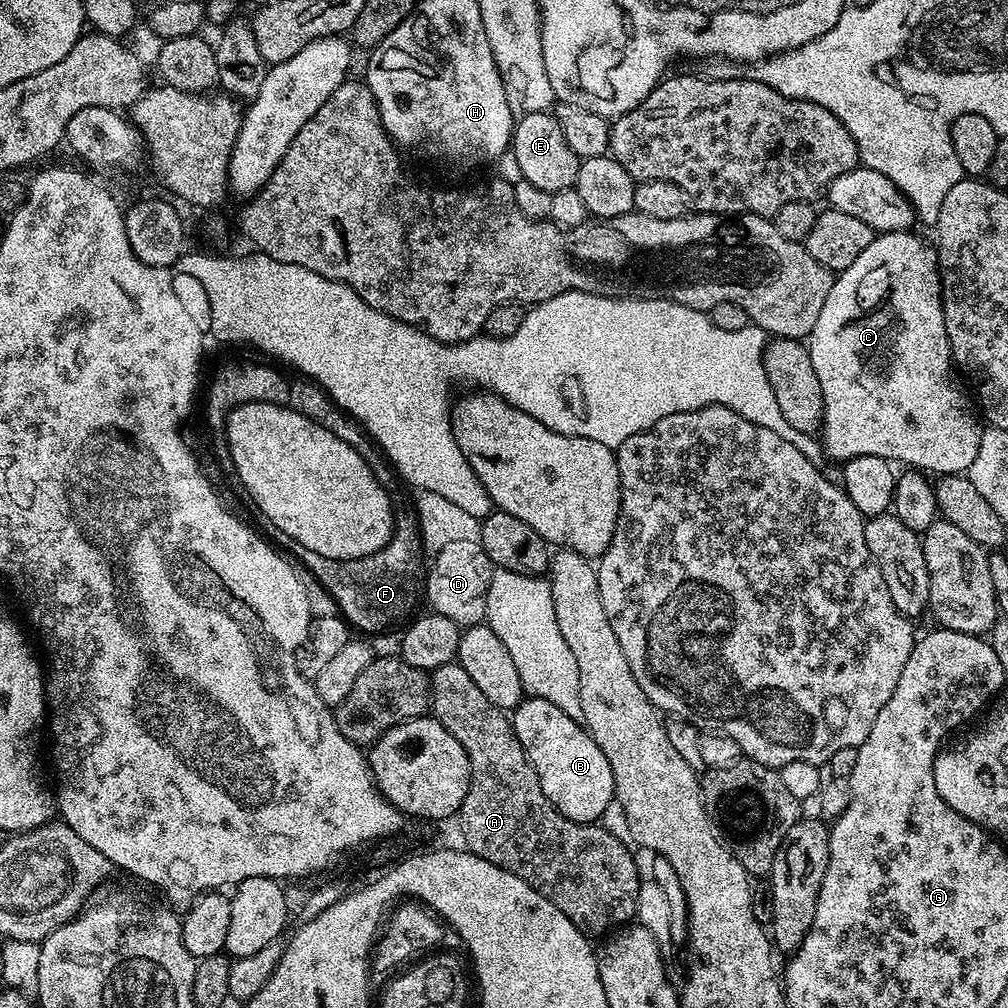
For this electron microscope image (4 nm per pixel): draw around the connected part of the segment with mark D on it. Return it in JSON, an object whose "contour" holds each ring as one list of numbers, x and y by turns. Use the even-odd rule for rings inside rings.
{"contour":[[479,540,471,541,453,541,445,545,442,550,435,553,433,564,429,565,425,577,425,601,432,606,431,611,435,615,450,618,455,624,462,628,474,626,483,623,486,618,486,598,488,597,489,584,492,581,494,565,490,562,489,556,485,554,484,548]]}

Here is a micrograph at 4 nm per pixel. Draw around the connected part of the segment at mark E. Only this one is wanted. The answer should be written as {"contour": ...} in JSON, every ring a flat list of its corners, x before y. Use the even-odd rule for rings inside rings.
{"contour":[[551,111,526,112,515,121,510,156,518,162,523,180,538,186,538,190,561,192,573,187,578,178,581,159,570,150,570,142,566,142,566,134,562,134,562,126]]}

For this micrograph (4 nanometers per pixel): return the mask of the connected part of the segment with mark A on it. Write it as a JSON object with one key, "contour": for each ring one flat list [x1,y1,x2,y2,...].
{"contour":[[453,662,438,666,430,673,430,679,431,715,442,722,454,738,458,738,466,750,472,771,472,783,468,785,468,793,458,813,460,832,464,835,463,847,478,858,522,878,522,882,554,902,554,906,558,906,558,910,574,922,576,929,589,938,603,937,609,930,627,925,636,916,638,890,642,883,642,875,632,857,633,849,618,842,618,838,614,838,614,834,607,832,599,823,574,822,549,802,546,794,542,794,542,782,538,782,538,774,534,774,534,766,528,761,522,742,518,742,514,734,509,713,494,706,478,690,477,683,466,674,461,664]]}

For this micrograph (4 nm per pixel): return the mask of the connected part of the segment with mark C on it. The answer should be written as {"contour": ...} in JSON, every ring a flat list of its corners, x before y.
{"contour":[[909,230,906,232,881,232,879,234,873,235,870,246,866,246,866,250,862,250,862,254,858,254,858,258,854,258,854,262,850,262,850,266,846,266,846,270,842,270,833,279,832,285,830,286,830,294,826,294,826,302,822,306,822,314,818,314,818,322,814,322,814,330,812,333,806,337,806,347,808,353,810,354,810,362,814,362,814,370,818,374,818,378,822,382,822,398,824,399,824,422,822,425,822,443,824,446,825,453,829,457,832,456,839,462,847,462,850,460,857,460,860,456,880,456,884,460,889,462,897,462,904,456,904,451,907,448,920,448,920,464,919,467,923,469,925,473,939,474,940,476,954,476,957,474,967,473,971,464,974,462,974,458,978,455,978,448,980,442,980,436,982,431,982,420,978,415,977,409,974,407,973,401,967,400,964,397,964,392,962,389,956,385,957,377,954,375,954,365,952,362,952,347,948,341,948,335,946,334,946,318,944,317,944,302,942,299,942,293,940,291,940,261,936,259,936,250,931,243,928,244,920,236,915,236,915,231]]}

